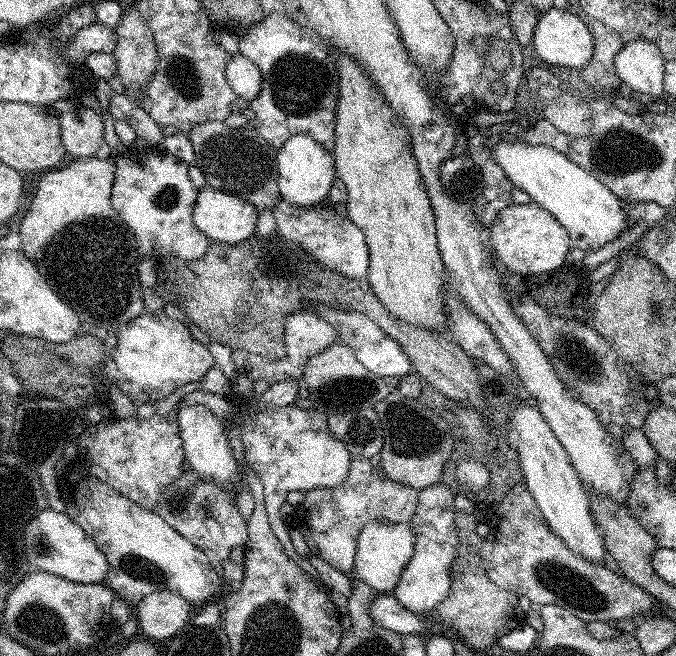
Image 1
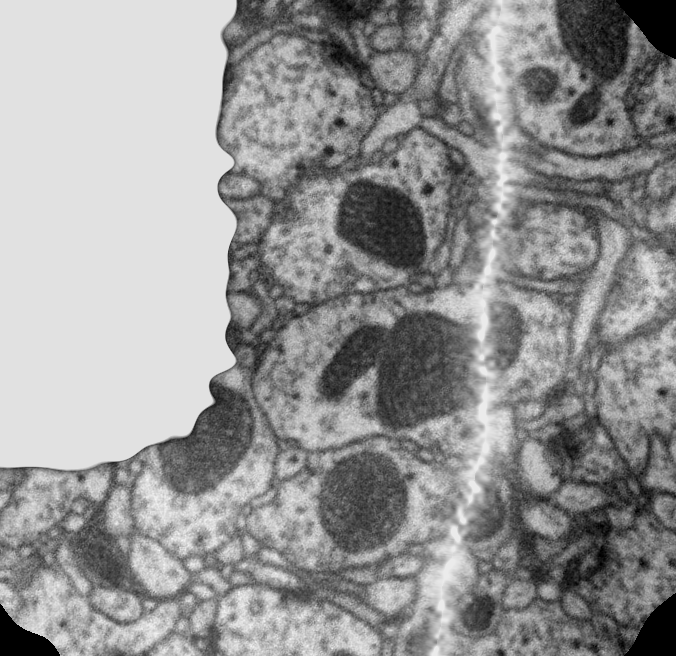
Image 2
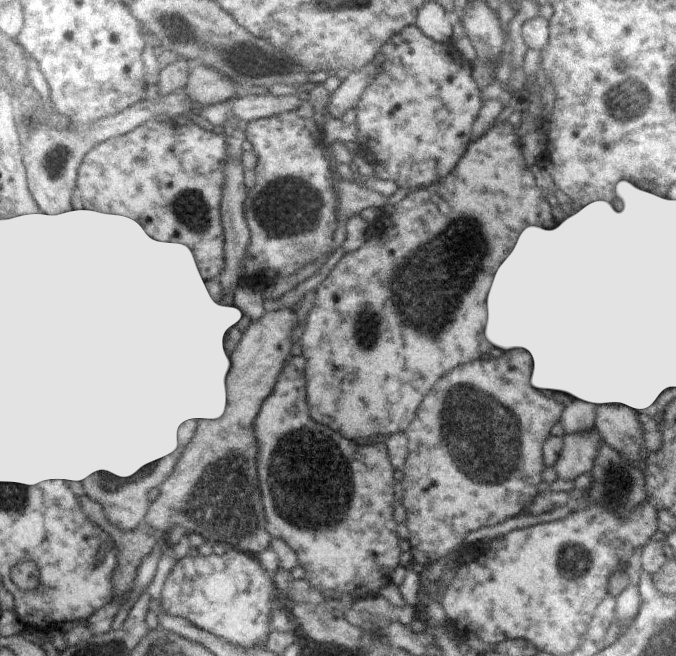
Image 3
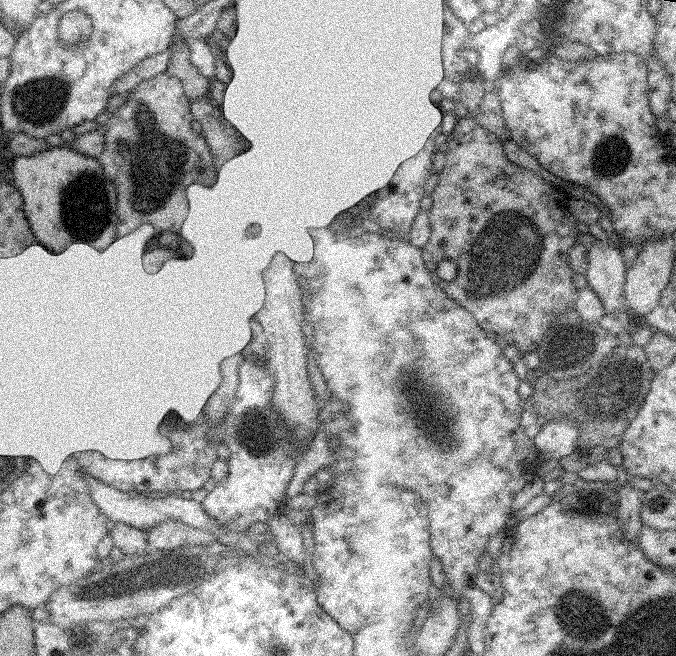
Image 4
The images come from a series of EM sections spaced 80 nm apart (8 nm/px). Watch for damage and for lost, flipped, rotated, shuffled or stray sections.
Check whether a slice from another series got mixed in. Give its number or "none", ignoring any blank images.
1

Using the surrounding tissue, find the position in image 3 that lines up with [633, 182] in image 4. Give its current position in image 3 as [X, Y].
[597, 536]

